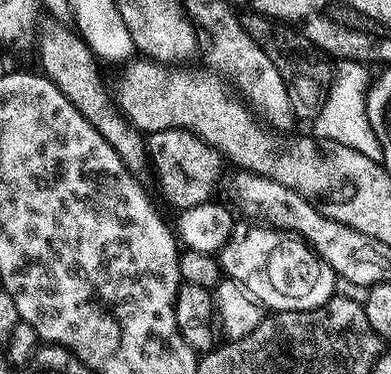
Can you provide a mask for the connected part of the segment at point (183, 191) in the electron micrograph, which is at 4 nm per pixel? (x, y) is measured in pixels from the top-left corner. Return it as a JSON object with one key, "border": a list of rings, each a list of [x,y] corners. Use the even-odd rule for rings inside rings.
{"border":[[[170,128],[151,133],[147,137],[148,160],[156,171],[156,180],[160,183],[160,192],[176,207],[176,210],[188,209],[201,204],[212,196],[212,156],[213,149],[204,143],[195,133],[185,128]]]}

